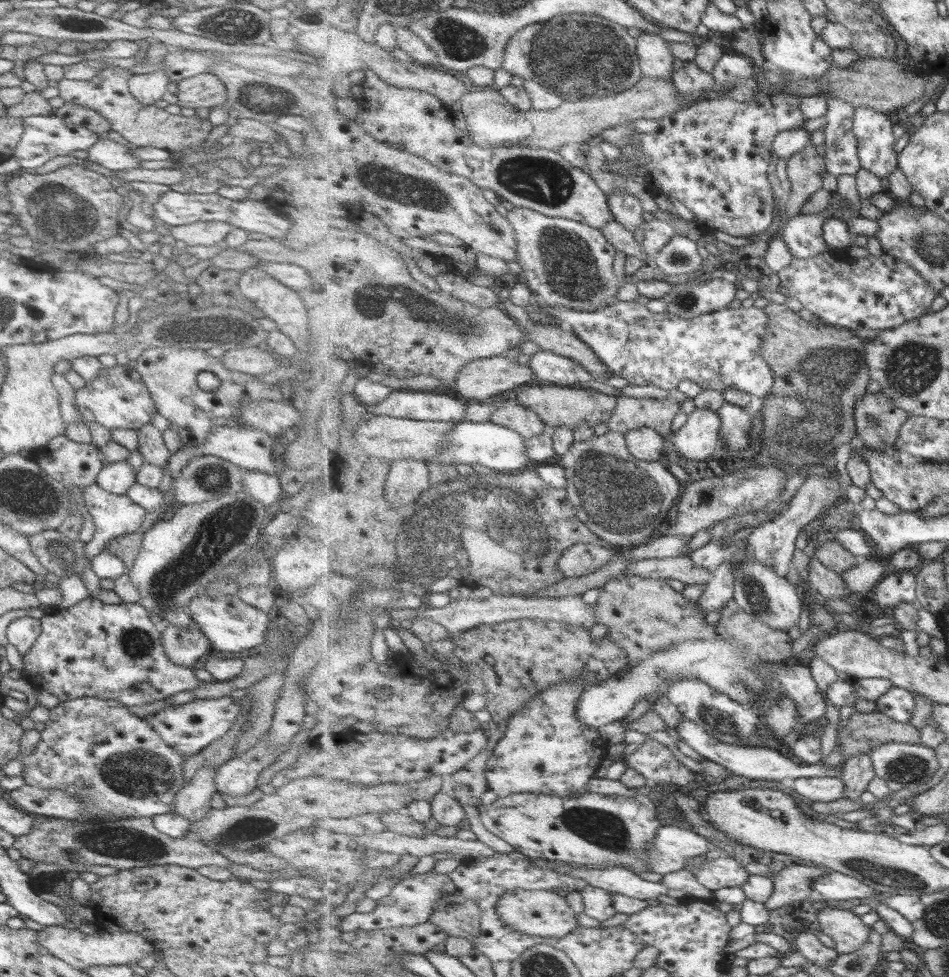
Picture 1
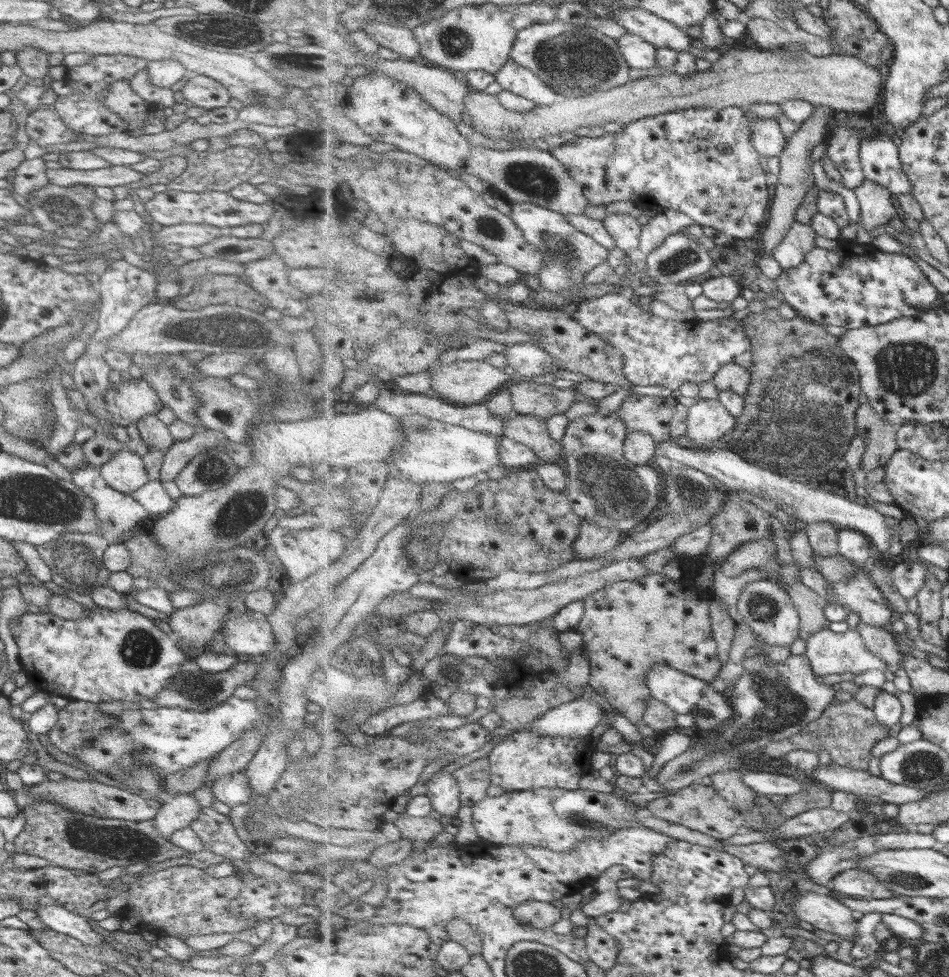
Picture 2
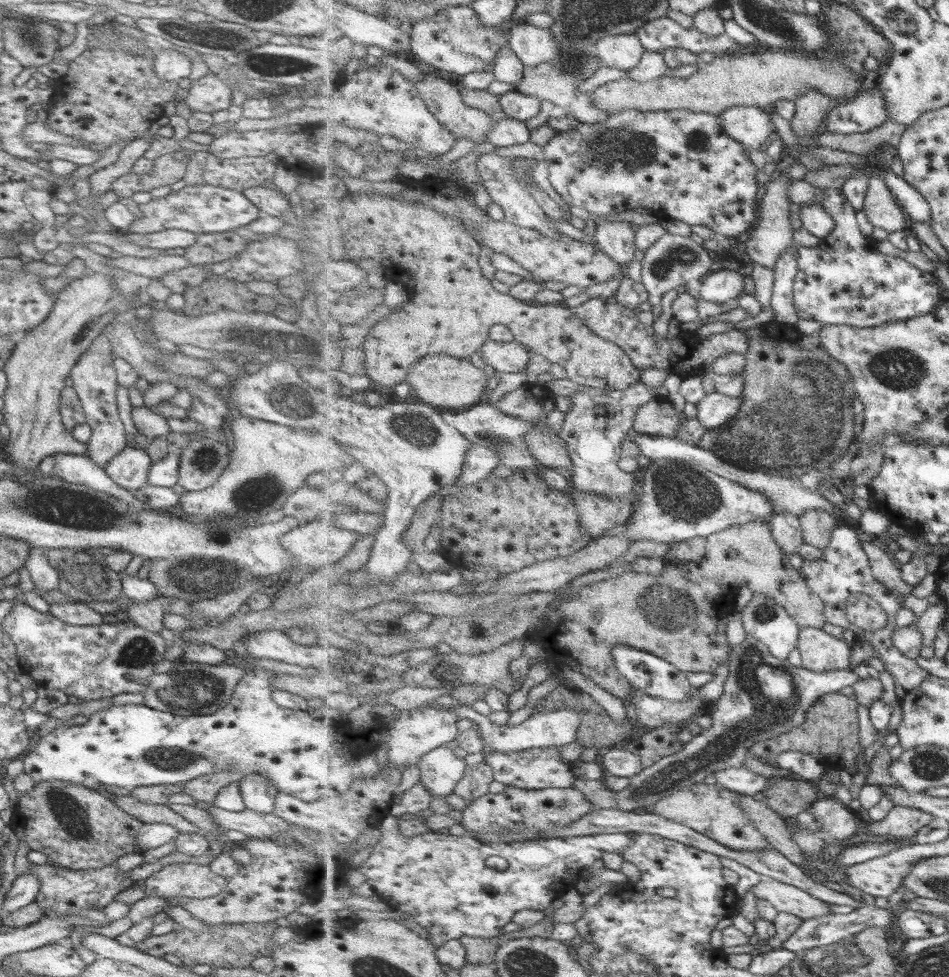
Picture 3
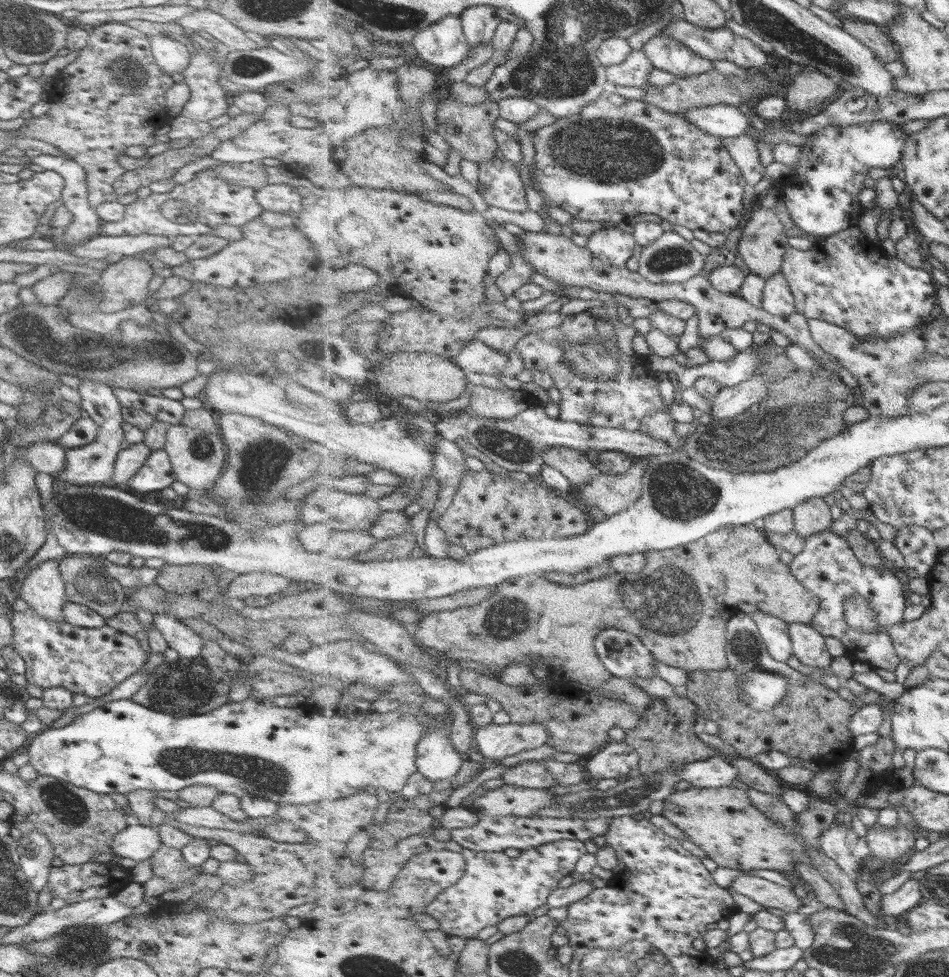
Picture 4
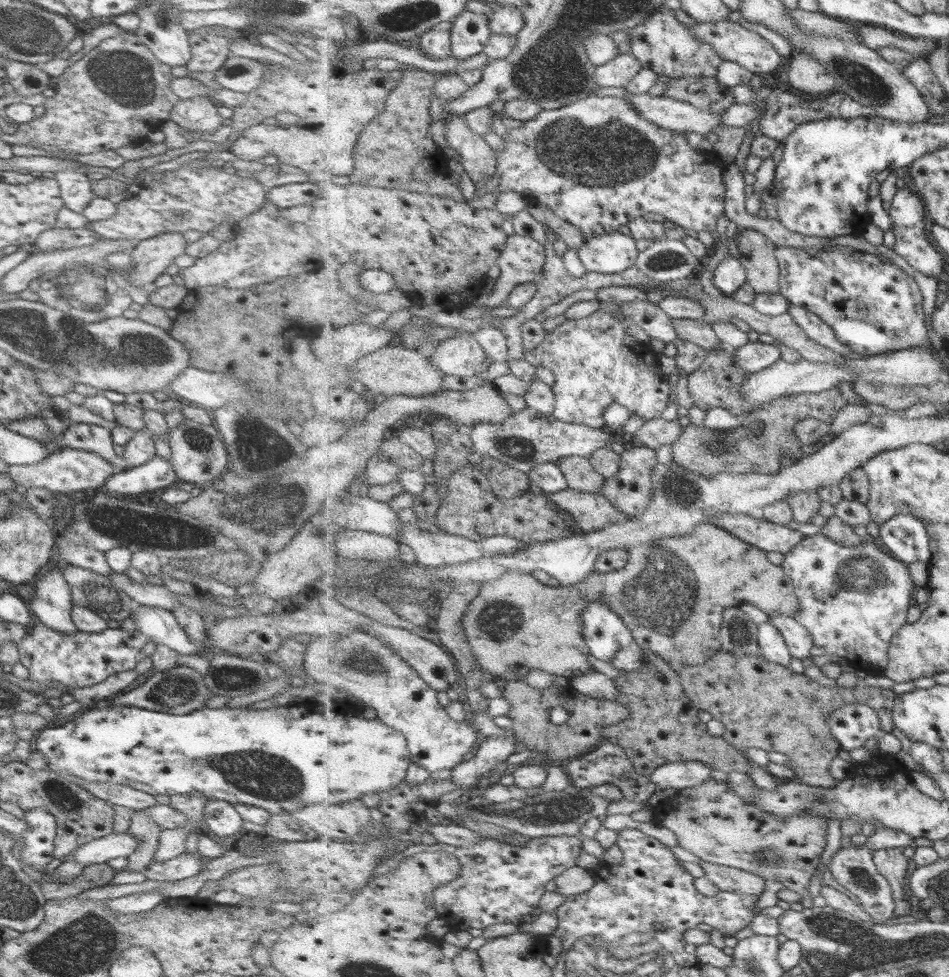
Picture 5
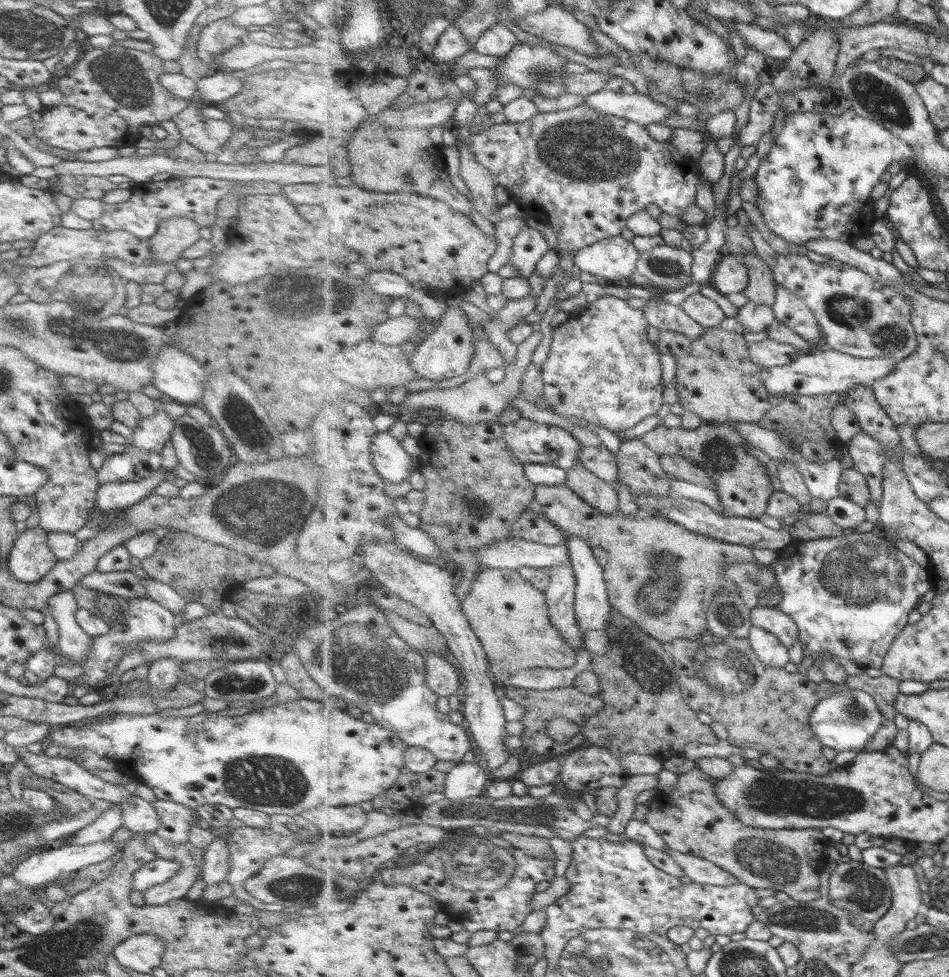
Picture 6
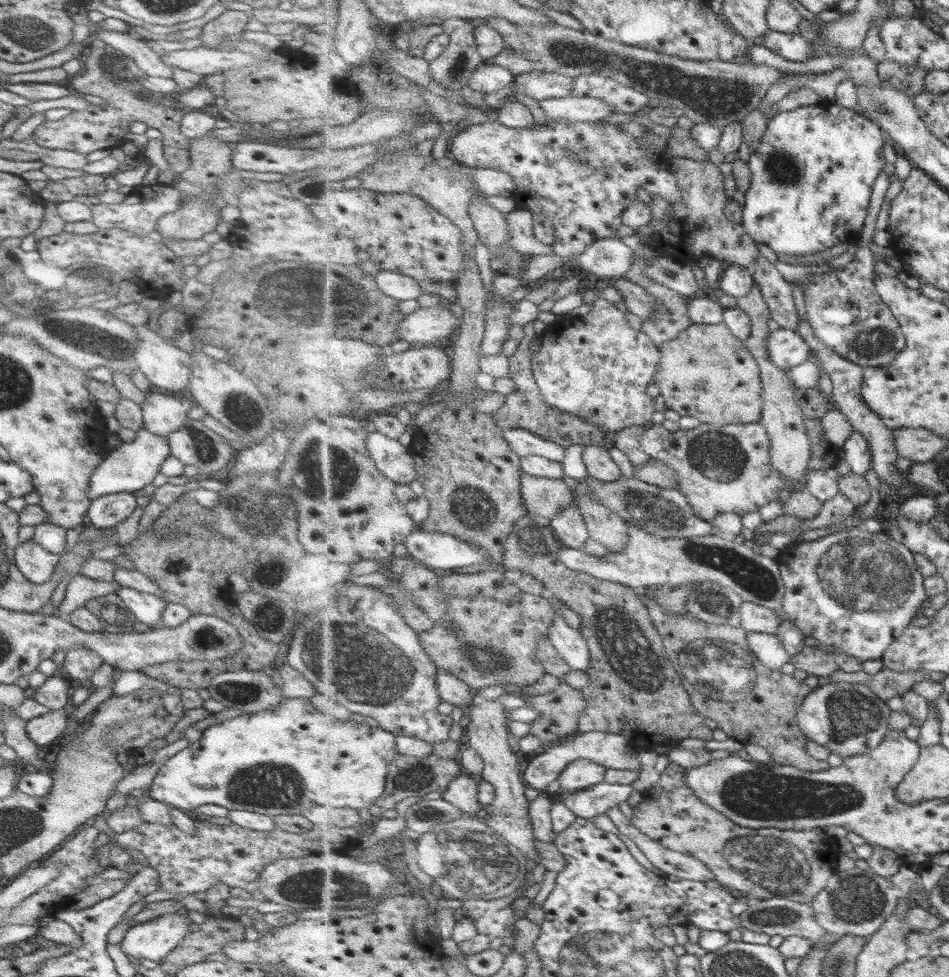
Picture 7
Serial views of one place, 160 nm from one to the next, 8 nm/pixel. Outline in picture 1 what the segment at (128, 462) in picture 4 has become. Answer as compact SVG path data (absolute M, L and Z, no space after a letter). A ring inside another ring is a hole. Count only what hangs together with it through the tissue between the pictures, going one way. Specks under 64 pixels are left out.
M125 461L105 463L97 473L95 483L101 490L111 495L124 495L135 482L136 474Z

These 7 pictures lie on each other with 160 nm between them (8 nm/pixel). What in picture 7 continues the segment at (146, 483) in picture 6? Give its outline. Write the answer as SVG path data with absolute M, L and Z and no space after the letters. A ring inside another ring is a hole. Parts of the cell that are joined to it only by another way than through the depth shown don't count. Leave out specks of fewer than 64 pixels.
M117 492L105 494L105 496L99 496L90 501L86 516L89 519L89 526L99 531L105 531L129 517L135 508L133 494Z

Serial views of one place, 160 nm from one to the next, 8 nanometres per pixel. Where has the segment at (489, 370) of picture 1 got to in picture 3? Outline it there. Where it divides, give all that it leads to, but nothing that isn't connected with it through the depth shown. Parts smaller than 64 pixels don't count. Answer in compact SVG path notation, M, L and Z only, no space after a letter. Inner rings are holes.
M428 354L410 368L406 380L415 390L416 399L437 408L473 408L486 399L487 374L468 359L444 354Z

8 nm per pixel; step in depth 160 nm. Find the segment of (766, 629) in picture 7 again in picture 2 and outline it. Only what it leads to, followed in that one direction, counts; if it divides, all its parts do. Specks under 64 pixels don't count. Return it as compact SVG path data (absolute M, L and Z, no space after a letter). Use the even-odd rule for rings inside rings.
M828 629L819 631L806 642L805 655L809 657L815 674L821 676L845 674L845 672L858 675L873 669L883 672L890 670L890 666L882 658L867 648L865 641L856 630L848 630L842 634L837 634L837 632Z

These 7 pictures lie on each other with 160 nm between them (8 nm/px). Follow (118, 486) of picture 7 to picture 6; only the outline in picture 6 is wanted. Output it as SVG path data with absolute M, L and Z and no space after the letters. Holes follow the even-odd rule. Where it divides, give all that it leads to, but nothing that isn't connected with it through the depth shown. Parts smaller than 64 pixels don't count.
M127 444L124 453L107 455L96 471L98 486L107 482L135 482L161 469L160 455Z

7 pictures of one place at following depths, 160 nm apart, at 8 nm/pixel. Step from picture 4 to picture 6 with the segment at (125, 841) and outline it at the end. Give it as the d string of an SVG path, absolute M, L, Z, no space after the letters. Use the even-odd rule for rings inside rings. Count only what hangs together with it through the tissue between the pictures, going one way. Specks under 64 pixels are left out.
M109 839L104 843L93 842L85 845L62 845L58 848L44 848L37 854L33 854L18 863L16 868L12 870L12 877L22 887L30 889L41 884L47 884L51 880L74 872L85 866L99 864L104 860L110 859L113 854L117 854L117 845Z

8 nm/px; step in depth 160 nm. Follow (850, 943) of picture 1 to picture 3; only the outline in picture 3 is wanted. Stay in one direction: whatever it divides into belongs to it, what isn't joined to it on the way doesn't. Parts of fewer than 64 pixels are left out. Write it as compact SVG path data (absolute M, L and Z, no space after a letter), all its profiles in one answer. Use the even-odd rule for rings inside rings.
M777 880L770 882L759 881L751 887L753 894L758 899L769 901L778 912L789 912L803 918L819 918L831 915L829 903L819 900L805 889L797 885L785 884Z

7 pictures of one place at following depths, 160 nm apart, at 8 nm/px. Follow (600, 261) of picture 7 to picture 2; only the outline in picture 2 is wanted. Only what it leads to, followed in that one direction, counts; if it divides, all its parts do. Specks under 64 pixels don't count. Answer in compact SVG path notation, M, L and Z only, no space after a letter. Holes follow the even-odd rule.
M607 214L603 219L604 225L616 240L617 246L625 254L640 248L642 225L629 214Z

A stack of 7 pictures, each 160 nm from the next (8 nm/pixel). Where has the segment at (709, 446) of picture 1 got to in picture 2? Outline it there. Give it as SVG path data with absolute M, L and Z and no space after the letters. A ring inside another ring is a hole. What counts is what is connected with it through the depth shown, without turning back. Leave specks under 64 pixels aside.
M697 400L687 411L686 436L698 448L707 442L727 438L735 428L737 417L722 405L719 400Z

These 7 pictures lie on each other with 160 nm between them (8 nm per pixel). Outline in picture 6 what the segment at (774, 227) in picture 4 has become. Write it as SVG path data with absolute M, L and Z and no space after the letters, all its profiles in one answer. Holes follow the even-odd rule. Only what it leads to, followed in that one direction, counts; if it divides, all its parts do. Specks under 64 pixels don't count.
M755 253L746 254L743 263L748 267L750 278L749 287L743 294L747 295L750 301L773 306L777 296L773 266L770 267Z

